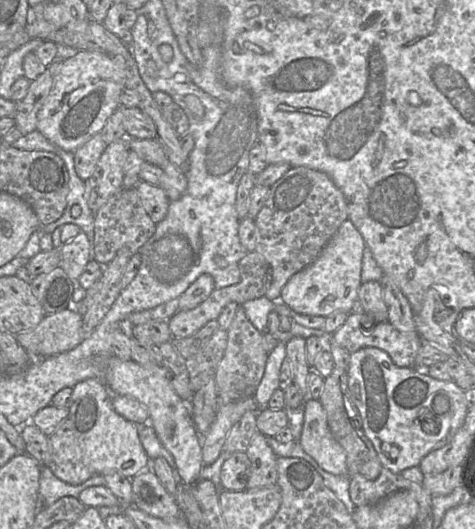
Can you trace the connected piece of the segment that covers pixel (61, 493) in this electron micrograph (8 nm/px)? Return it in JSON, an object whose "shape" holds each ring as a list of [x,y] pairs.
{"shape":[[[41,465],[38,490],[39,510],[44,508],[46,504],[51,505],[61,497],[71,496],[78,498],[85,488],[104,486],[104,484],[105,480],[102,475],[93,475],[82,484],[72,485],[55,476],[46,465]]]}

